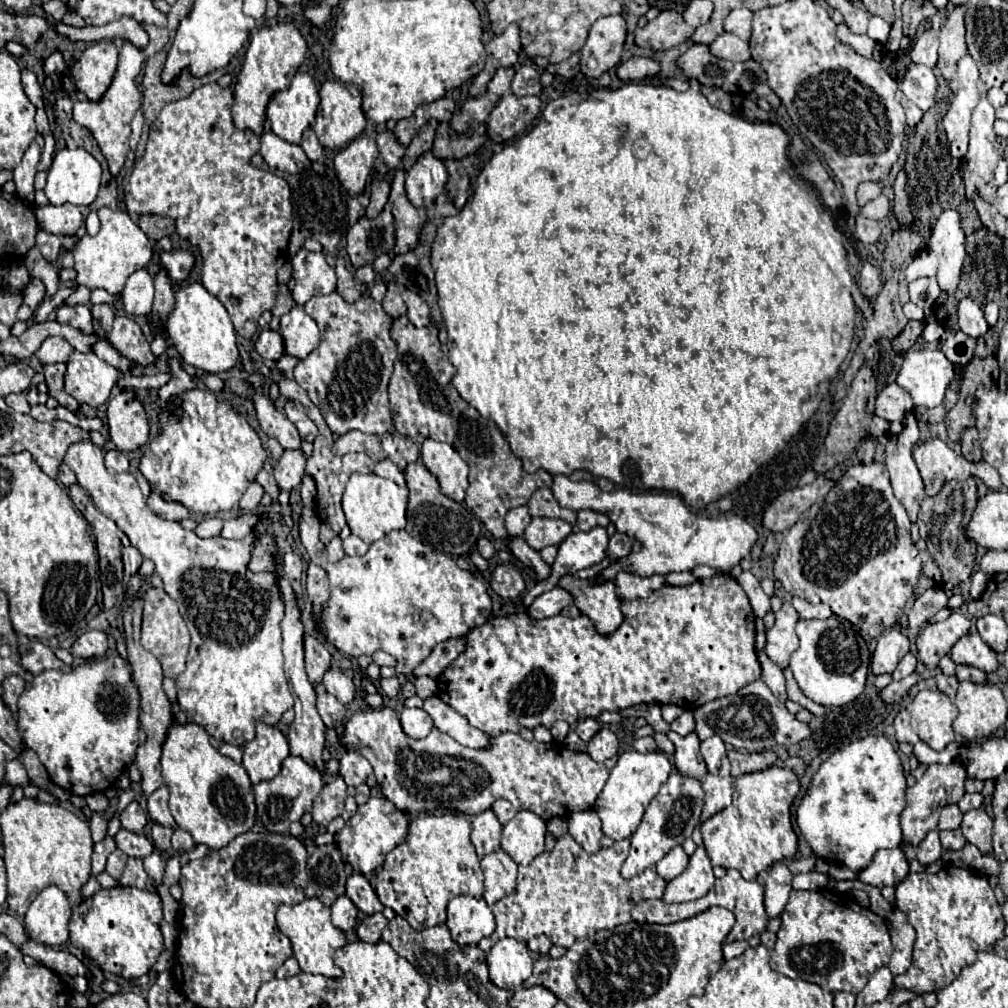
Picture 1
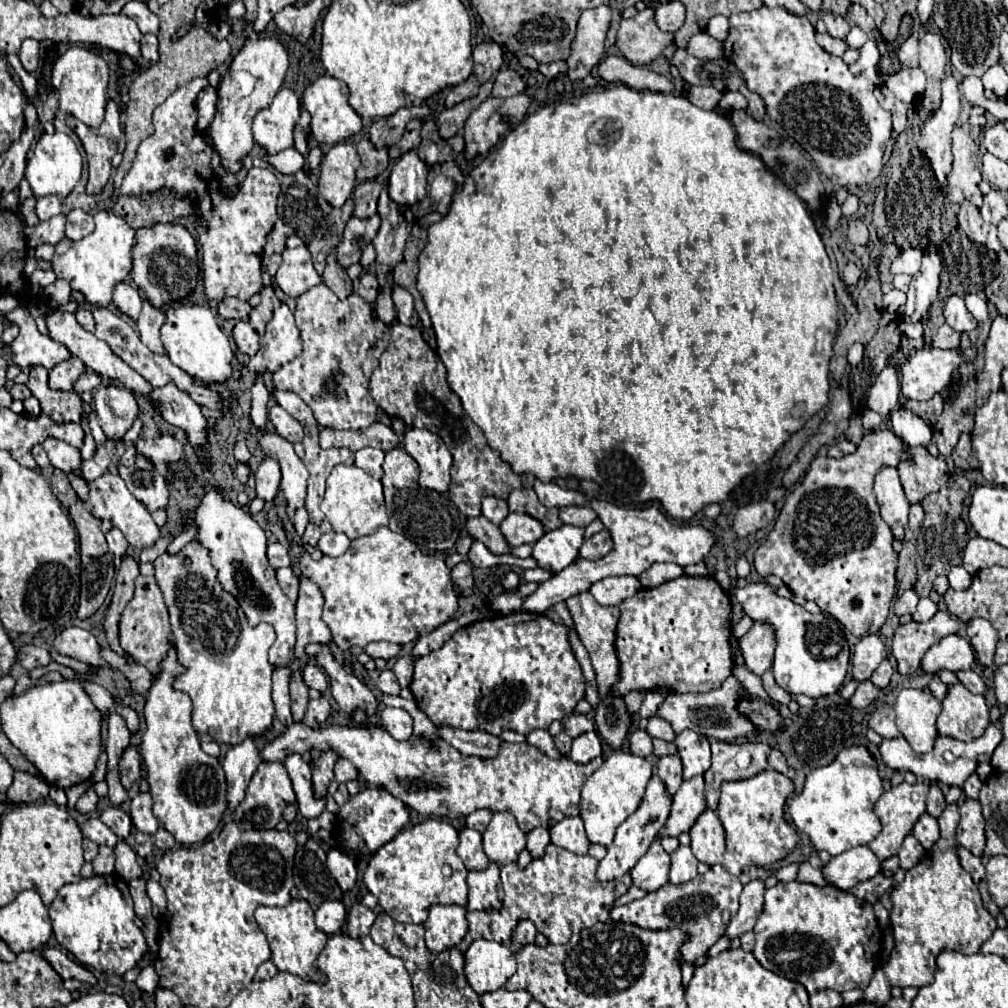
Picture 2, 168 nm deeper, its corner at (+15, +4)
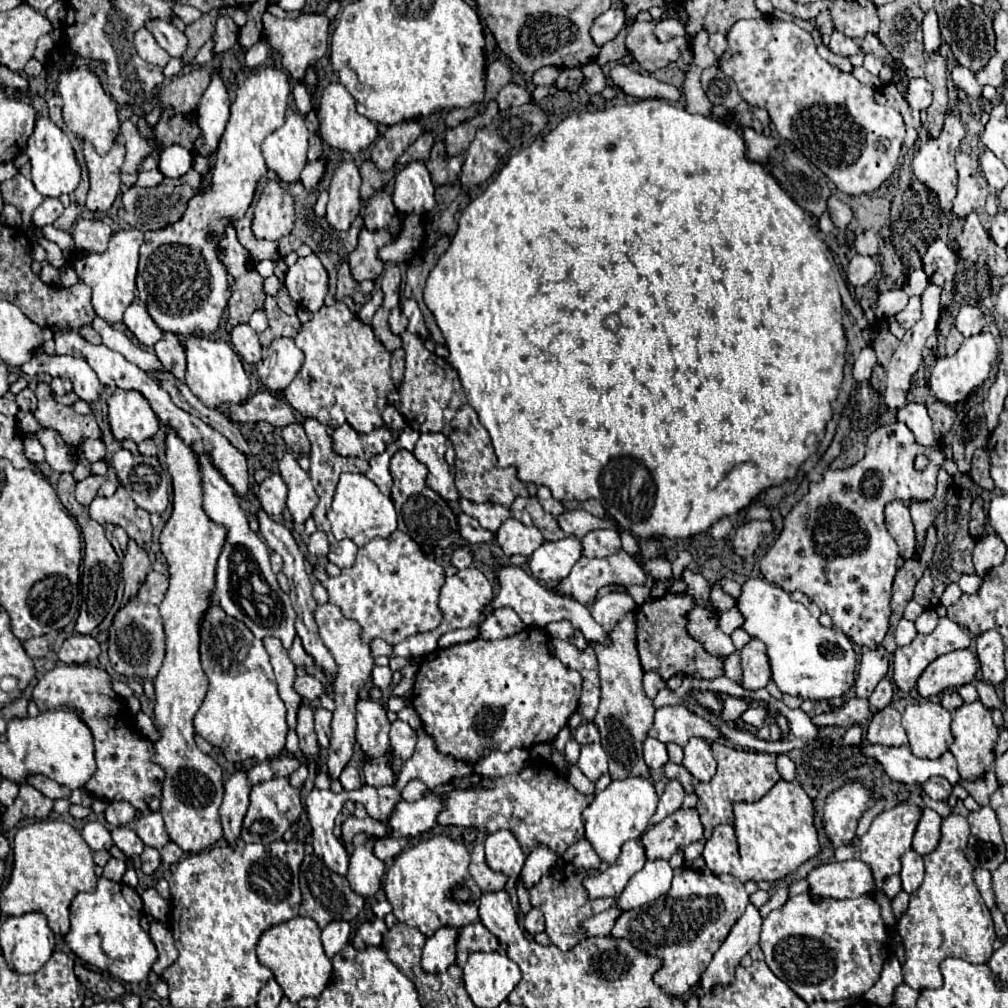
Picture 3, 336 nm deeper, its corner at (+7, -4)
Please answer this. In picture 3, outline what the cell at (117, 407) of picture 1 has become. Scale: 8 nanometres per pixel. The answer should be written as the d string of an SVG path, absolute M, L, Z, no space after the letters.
M117 388L109 398L109 424L117 440L147 440L159 430L159 418L137 390Z

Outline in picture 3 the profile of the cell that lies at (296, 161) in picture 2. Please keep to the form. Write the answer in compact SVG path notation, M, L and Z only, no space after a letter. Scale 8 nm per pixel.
M319 158L317 162L307 162L307 166L303 168L301 182L309 192L313 192L319 186L319 182L323 178L323 172L325 172L325 164L327 164L327 160Z

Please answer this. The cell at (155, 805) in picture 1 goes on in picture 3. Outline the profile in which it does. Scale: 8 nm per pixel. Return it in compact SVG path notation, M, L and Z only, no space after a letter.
M145 812L141 818L137 818L135 820L135 832L143 840L145 846L151 846L157 850L169 842L161 812Z

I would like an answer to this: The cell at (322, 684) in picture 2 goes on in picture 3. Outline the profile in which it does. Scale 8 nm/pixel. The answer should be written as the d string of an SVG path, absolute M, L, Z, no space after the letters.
M309 674L297 678L297 682L293 684L293 688L295 688L295 692L297 692L305 702L313 702L313 700L317 700L321 694L325 694L323 684L321 684L317 678L309 676Z

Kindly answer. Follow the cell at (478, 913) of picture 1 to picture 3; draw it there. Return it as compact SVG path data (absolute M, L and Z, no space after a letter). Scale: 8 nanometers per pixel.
M439 928L431 938L427 938L421 956L421 968L429 974L445 972L451 964L455 964L455 928Z

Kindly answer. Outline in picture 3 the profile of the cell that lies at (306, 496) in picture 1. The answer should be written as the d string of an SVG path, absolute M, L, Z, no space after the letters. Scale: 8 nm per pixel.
M285 454L281 458L279 474L281 474L283 482L289 488L287 508L289 508L291 516L293 516L293 522L295 524L303 524L311 516L313 508L319 502L319 498L317 498L317 494L313 490L311 478L309 478L307 472L301 470L301 466L297 464L293 454Z

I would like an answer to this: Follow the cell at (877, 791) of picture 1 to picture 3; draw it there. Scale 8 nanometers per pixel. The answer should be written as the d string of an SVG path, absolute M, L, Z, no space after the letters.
M861 782L845 784L827 796L823 824L835 848L847 842L859 846L859 840L855 840L855 828L861 814L873 804L875 798Z

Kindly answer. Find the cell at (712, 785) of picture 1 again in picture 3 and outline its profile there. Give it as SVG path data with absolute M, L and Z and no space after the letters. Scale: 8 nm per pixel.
M677 810L663 822L649 826L641 838L647 860L669 860L677 850L703 838L697 810Z

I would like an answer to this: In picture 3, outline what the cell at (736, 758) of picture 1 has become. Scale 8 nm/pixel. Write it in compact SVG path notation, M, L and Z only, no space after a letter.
M713 742L713 756L717 760L717 772L715 776L705 784L697 780L685 778L685 768L677 766L673 762L665 764L665 776L669 780L679 780L685 788L685 792L697 792L697 812L703 824L703 838L709 840L711 832L719 824L733 824L733 804L735 802L757 802L761 800L771 786L781 780L777 768L775 768L775 754L761 754L761 752L745 752L735 750L731 746L725 746L721 742Z

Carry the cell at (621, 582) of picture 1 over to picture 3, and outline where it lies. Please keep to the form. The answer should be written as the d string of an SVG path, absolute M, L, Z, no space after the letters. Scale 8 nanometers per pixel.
M607 594L607 596L601 596L593 602L591 606L591 614L595 618L595 622L605 630L605 632L611 632L613 626L625 618L627 612L631 612L635 608L635 600L629 596L629 594Z

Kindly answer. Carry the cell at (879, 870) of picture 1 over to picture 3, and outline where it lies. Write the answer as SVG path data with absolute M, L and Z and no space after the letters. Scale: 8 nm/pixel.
M859 858L821 864L807 874L809 894L815 898L855 898L871 894L875 888L871 868Z

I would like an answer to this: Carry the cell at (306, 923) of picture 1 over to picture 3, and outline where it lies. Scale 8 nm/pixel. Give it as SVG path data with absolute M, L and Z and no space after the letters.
M297 916L289 922L283 922L265 930L259 938L257 958L265 968L273 972L277 984L281 986L283 994L291 1002L299 1002L305 996L319 996L329 984L333 966L323 952L319 936L321 936L321 930L311 918Z

